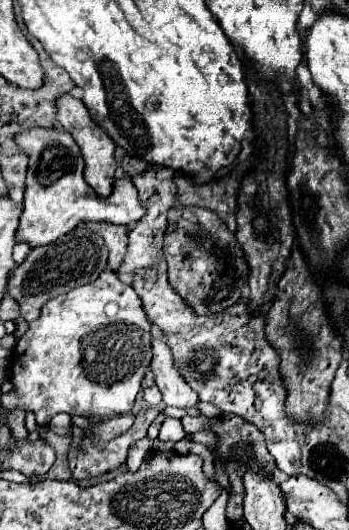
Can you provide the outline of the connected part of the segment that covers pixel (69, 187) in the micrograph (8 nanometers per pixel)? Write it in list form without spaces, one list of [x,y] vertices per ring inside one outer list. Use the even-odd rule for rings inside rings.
[[[30,127],[16,135],[16,145],[28,155],[28,177],[24,195],[24,213],[16,237],[30,241],[32,247],[48,245],[58,237],[72,231],[80,221],[108,221],[120,225],[132,225],[144,215],[144,207],[138,203],[138,191],[132,179],[116,177],[112,195],[100,199],[88,183],[84,183],[84,159],[80,147],[68,131],[62,127]]]

